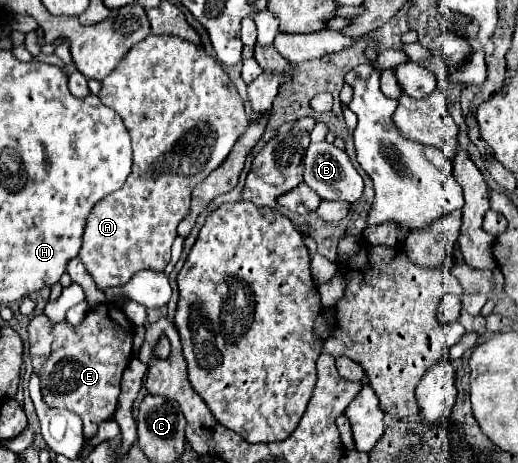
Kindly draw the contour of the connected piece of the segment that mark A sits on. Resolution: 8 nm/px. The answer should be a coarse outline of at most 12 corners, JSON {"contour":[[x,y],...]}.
{"contour":[[151,34],[97,96],[133,144],[89,212],[95,284],[165,270],[247,130],[203,48]]}

